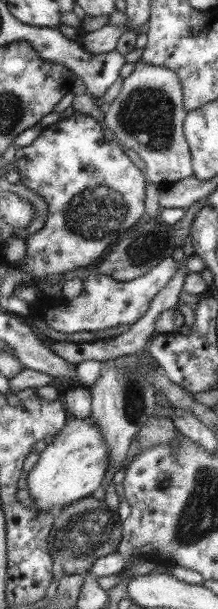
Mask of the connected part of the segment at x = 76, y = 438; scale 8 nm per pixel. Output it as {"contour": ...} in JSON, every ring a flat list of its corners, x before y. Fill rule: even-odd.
{"contour":[[68,416,64,428,58,436,54,436,54,442,46,446,46,450,40,454,36,466,26,474,28,492,34,498,36,512,60,512,60,508,74,504,78,500,84,500,88,496,94,496,94,490,100,486,104,472,108,470,110,460,110,448,94,424,94,420,88,418,72,418]]}

